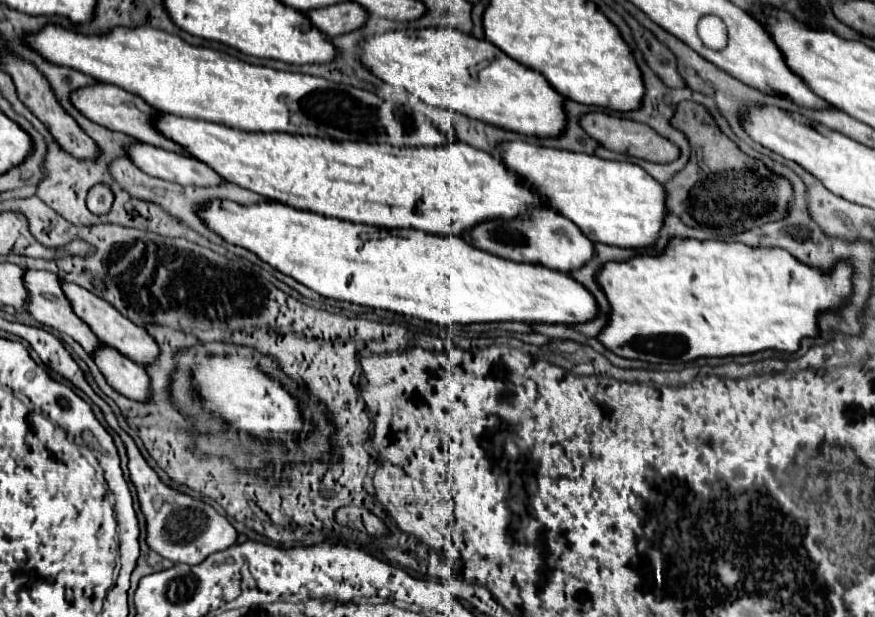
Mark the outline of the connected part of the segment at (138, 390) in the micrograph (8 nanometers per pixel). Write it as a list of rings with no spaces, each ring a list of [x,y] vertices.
[[[103,346],[101,350],[97,350],[95,364],[103,372],[109,386],[119,394],[137,402],[149,402],[151,378],[143,366],[131,362],[123,354],[117,354],[117,350],[113,350],[111,346]]]

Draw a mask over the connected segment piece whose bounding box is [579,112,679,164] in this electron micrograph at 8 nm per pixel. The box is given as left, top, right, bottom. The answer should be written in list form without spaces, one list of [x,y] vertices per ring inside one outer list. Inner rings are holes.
[[[601,112],[583,114],[579,122],[581,122],[581,128],[607,150],[613,150],[613,152],[619,152],[619,154],[625,154],[625,156],[633,156],[633,158],[641,158],[641,160],[649,160],[649,162],[659,162],[659,164],[673,162],[679,156],[677,146],[673,146],[669,140],[661,138],[653,128],[649,128],[645,124],[633,122],[633,120],[627,120],[627,118],[607,116],[607,114],[601,114]]]

